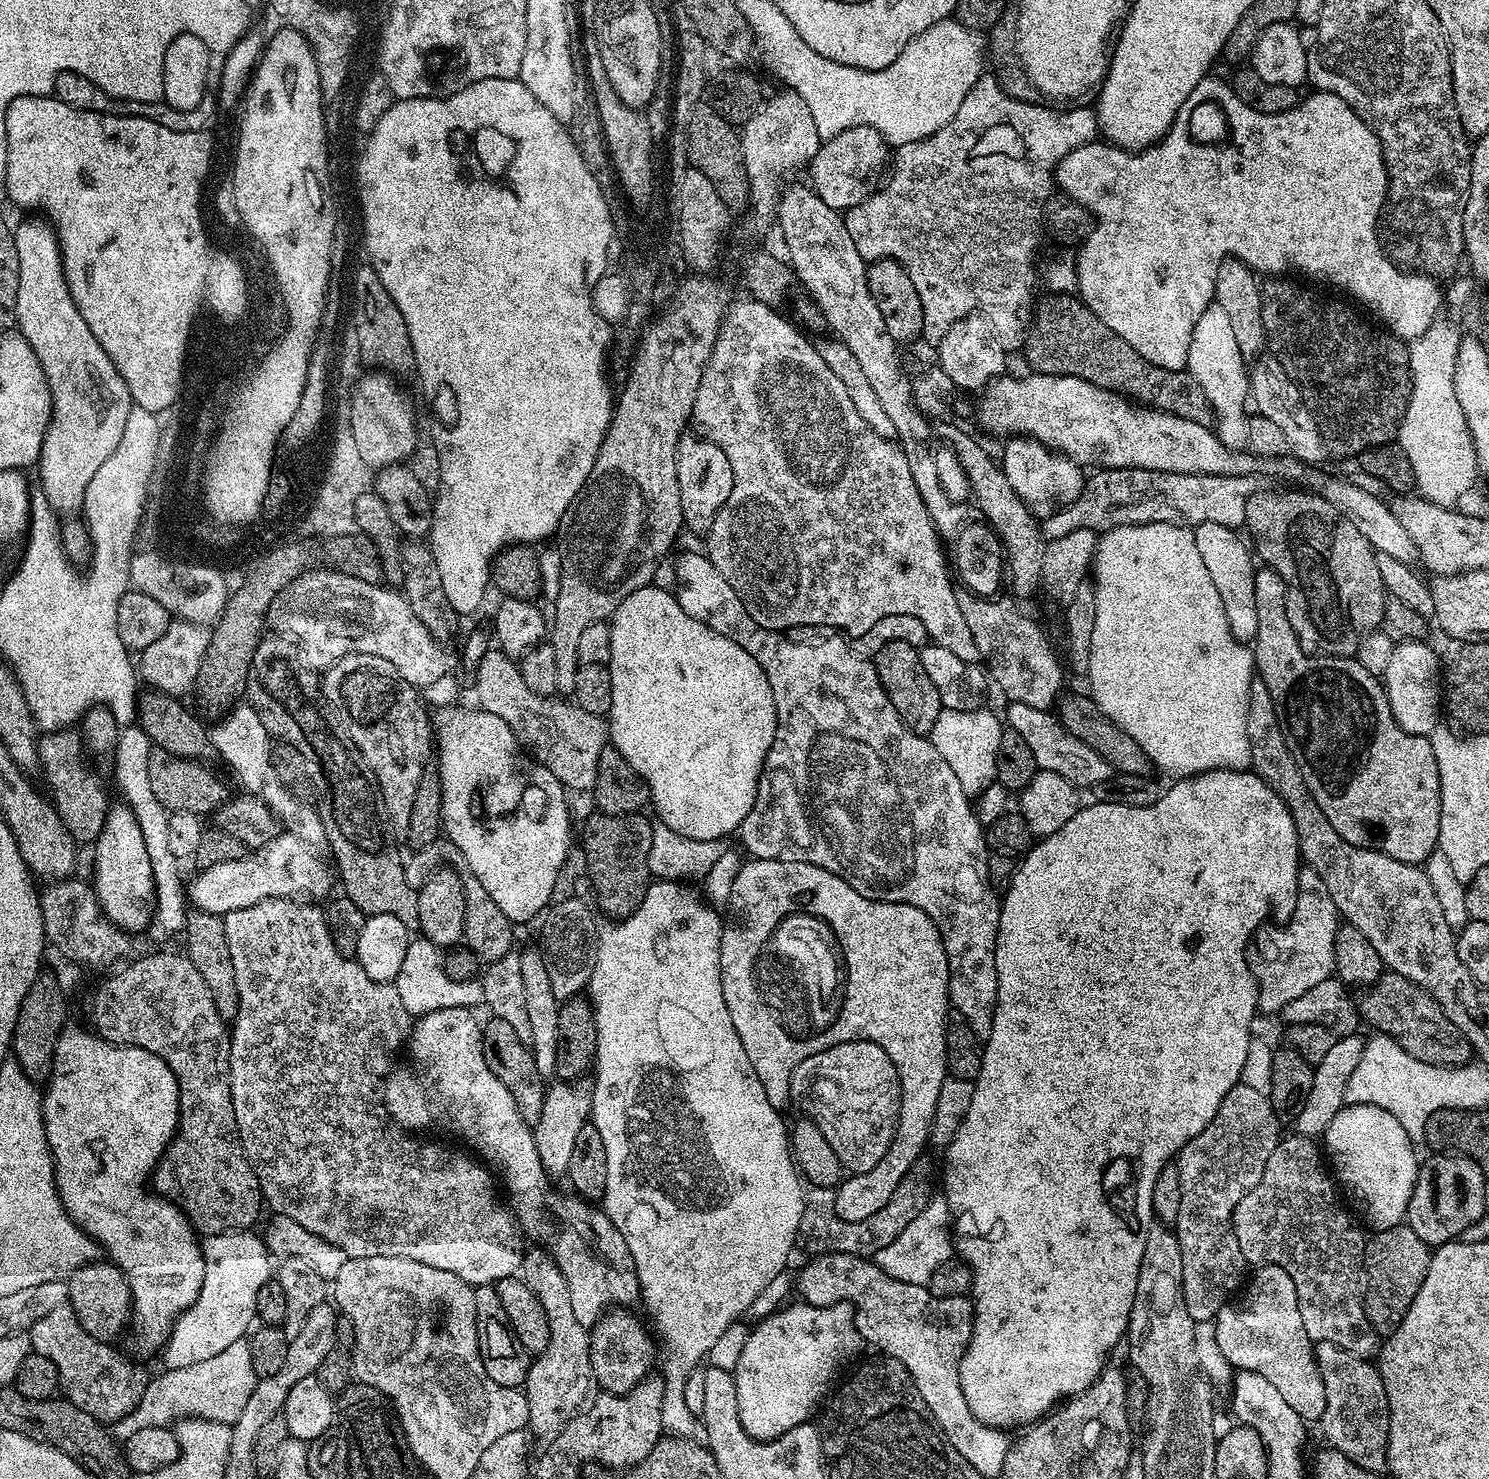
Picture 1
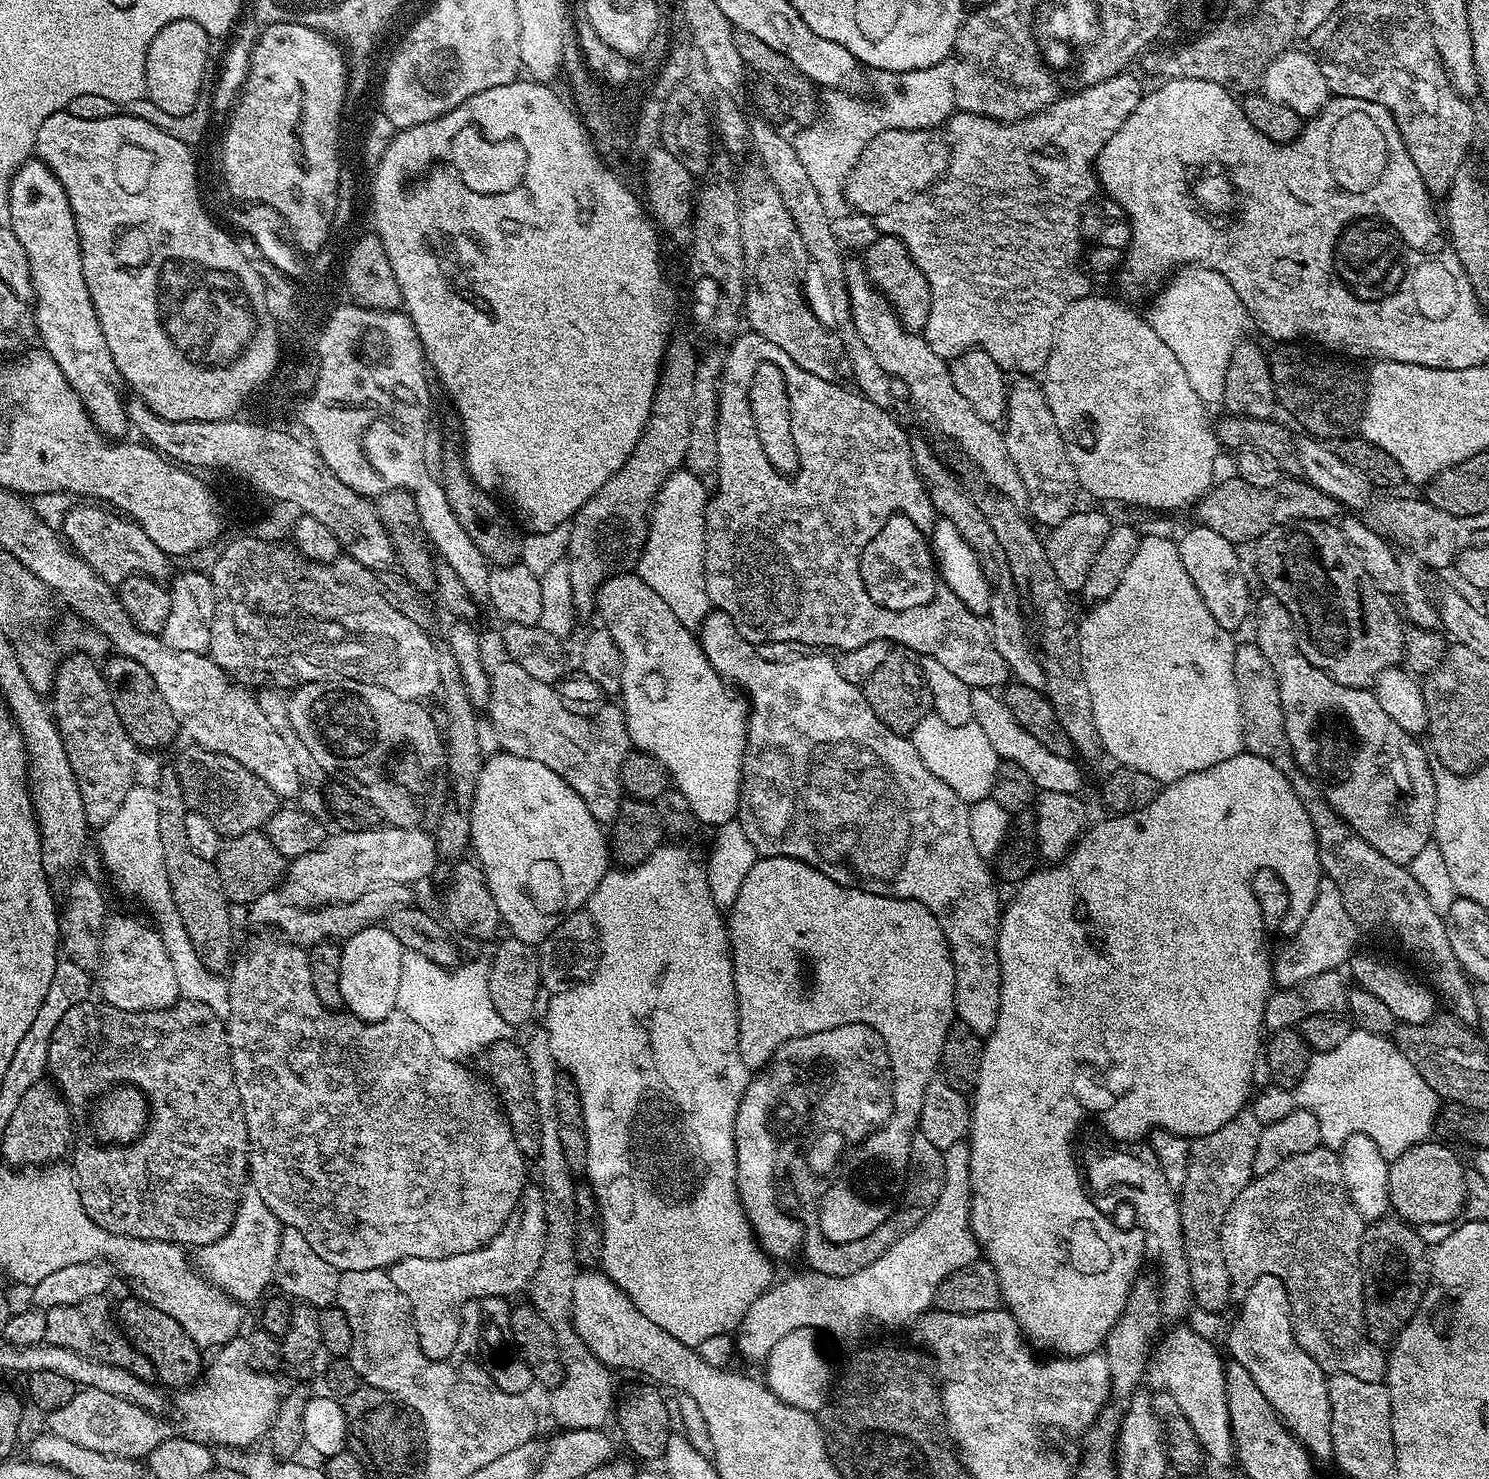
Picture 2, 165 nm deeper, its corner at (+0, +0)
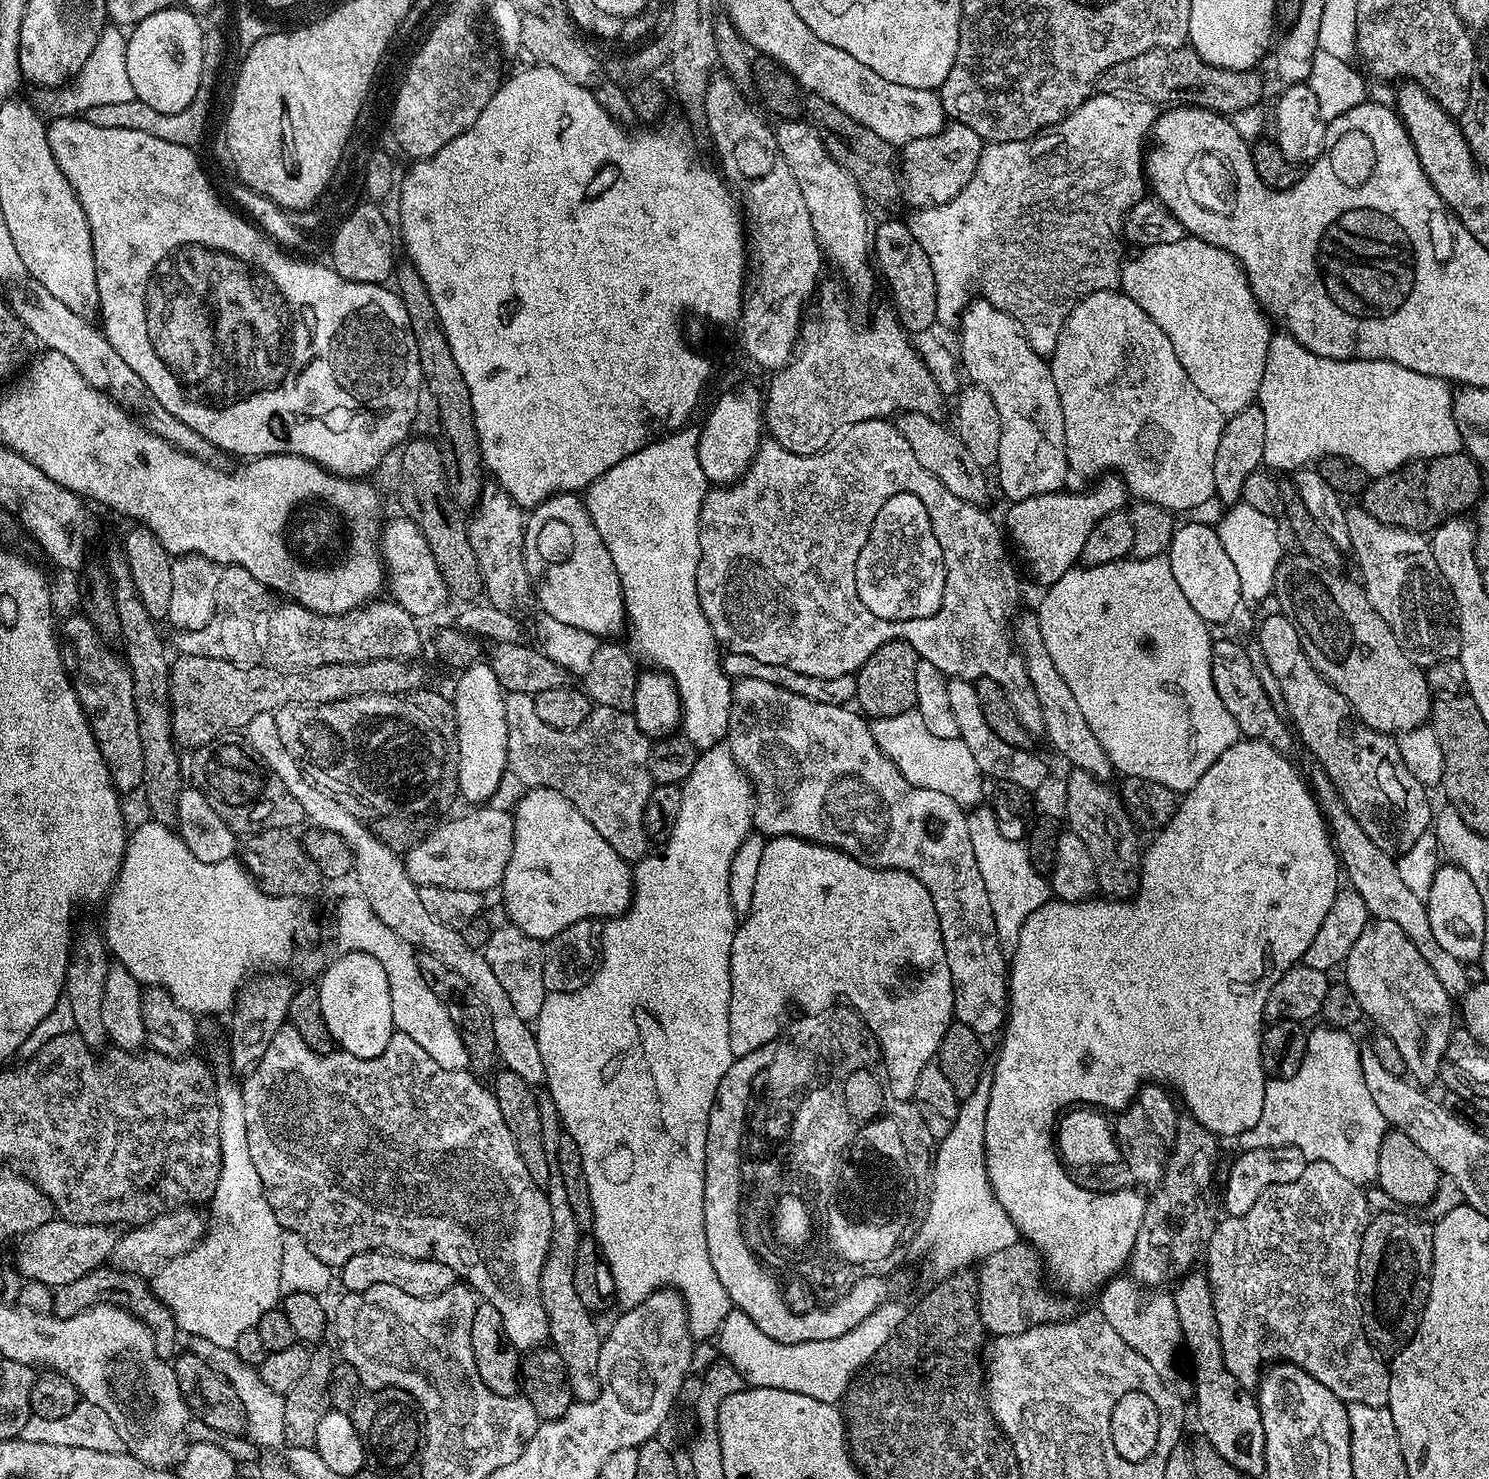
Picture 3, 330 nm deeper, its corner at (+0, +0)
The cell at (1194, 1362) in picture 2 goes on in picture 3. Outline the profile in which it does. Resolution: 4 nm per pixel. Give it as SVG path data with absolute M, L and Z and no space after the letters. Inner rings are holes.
M1120 1274L1099 1289L1098 1311L1104 1315L1106 1322L1110 1322L1110 1326L1114 1326L1114 1330L1118 1330L1126 1346L1138 1350L1138 1354L1142 1354L1142 1358L1146 1358L1146 1362L1150 1362L1150 1366L1154 1366L1166 1382L1172 1382L1180 1356L1182 1360L1184 1335L1182 1326L1178 1326L1175 1295L1164 1291L1168 1290L1141 1290L1131 1275Z

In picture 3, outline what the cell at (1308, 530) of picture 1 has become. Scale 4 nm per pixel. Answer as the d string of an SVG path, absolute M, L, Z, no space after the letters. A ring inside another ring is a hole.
M1285 555L1281 559L1272 586L1274 600L1280 603L1279 611L1301 632L1300 645L1306 658L1310 658L1312 665L1323 674L1325 680L1336 687L1342 698L1346 698L1356 719L1376 732L1403 734L1427 725L1432 715L1434 694L1428 689L1425 669L1414 663L1382 614L1374 610L1363 583L1356 578L1347 580L1339 576L1339 571L1324 567L1314 558L1295 555Z

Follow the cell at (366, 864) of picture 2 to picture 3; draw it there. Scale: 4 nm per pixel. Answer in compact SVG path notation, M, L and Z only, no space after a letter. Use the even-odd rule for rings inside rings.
M476 806L468 810L472 812L465 816L456 816L445 824L437 823L427 838L418 842L406 854L406 867L412 881L417 886L446 886L450 890L474 890L481 894L488 894L491 888L499 889L506 874L506 866L510 862L514 822L509 809L492 807Z

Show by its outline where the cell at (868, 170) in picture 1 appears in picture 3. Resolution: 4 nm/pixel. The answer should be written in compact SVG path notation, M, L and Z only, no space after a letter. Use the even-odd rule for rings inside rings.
M955 122L945 123L938 135L930 138L918 138L914 142L903 145L898 156L898 172L902 177L902 188L913 200L913 205L920 206L925 202L945 204L950 202L970 182L974 170L980 161L985 148L985 141L980 139L970 126L962 126Z

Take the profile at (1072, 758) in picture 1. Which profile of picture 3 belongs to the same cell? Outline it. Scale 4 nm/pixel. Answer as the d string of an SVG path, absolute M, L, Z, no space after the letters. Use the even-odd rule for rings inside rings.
M949 679L948 693L950 694L950 710L954 710L954 719L958 722L959 737L964 740L966 746L970 748L970 752L974 754L981 772L985 777L993 776L996 782L1005 780L1006 782L1018 782L1018 786L1029 790L1037 790L1048 780L1048 764L1040 756L1035 756L1035 751L1027 748L1015 748L1010 746L1010 742L1002 742L1002 738L998 738L998 734L994 732L986 722L986 718L982 714L982 710L978 706L978 698L976 697L976 685L971 680Z

